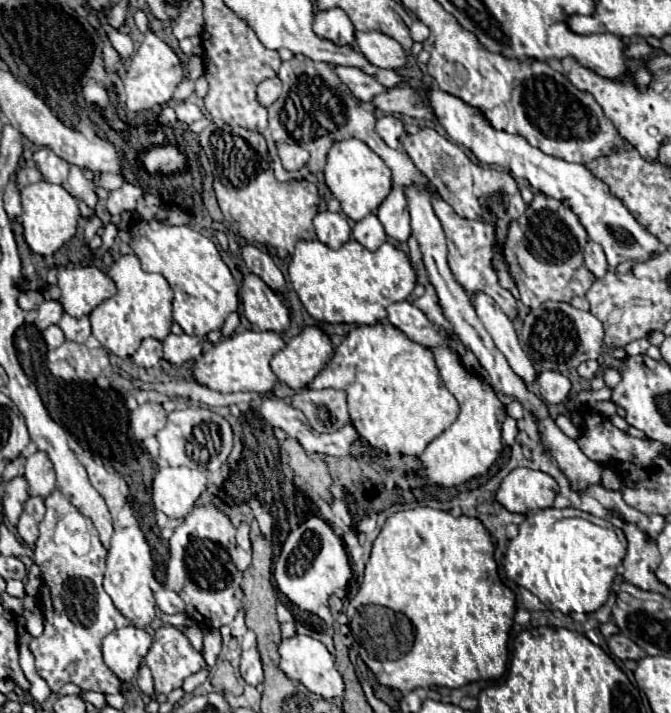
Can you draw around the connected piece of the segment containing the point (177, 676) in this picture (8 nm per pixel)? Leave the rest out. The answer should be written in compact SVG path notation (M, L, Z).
M161 626L153 636L153 646L145 656L155 680L155 694L169 694L183 680L205 668L203 654L187 640L185 632L175 626Z

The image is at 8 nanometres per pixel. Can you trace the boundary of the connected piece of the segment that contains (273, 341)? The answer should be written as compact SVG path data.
M245 330L241 334L233 334L229 338L223 338L219 344L209 346L191 368L191 378L195 378L199 384L207 386L209 390L221 392L221 394L235 394L235 392L269 392L277 378L269 368L269 360L275 352L279 352L285 346L281 334L277 332L255 332Z

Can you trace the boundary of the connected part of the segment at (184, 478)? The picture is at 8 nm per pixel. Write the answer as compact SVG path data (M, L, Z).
M161 466L153 478L151 498L155 510L165 512L169 518L185 518L205 490L205 482L205 474L199 470Z

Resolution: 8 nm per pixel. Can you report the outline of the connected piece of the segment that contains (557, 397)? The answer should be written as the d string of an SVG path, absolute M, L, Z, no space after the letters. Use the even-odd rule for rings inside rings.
M541 372L539 378L541 398L547 404L563 404L571 392L571 380L559 372Z

